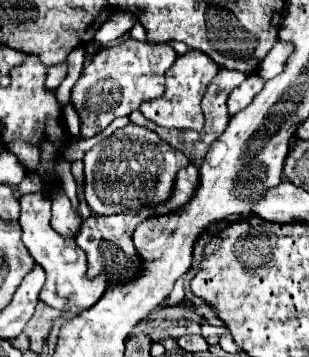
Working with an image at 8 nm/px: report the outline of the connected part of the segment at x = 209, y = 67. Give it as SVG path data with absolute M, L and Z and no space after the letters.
M190 50L183 56L178 56L168 71L166 71L166 91L160 99L142 105L140 111L146 119L154 121L166 129L204 129L204 113L200 109L200 101L204 97L207 86L219 71L218 65L199 50Z

